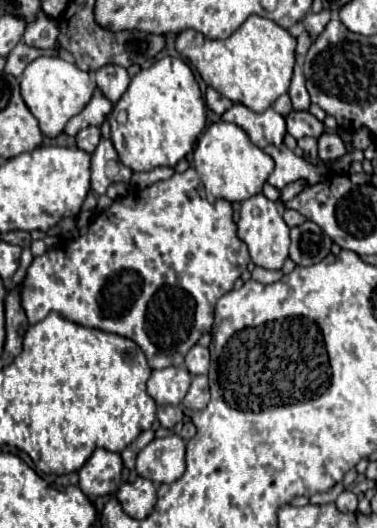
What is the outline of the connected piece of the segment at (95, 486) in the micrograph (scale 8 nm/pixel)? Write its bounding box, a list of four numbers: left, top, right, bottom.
[79,448,121,496]

